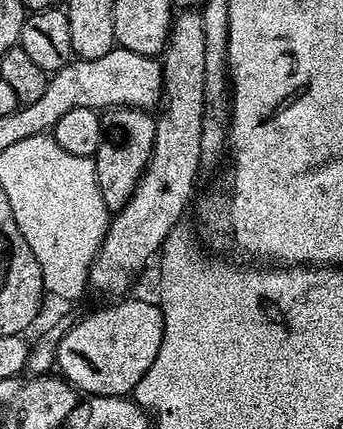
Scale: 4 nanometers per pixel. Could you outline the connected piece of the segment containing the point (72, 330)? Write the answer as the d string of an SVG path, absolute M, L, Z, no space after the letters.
M119 298L111 302L114 303L111 307L102 307L84 316L66 330L60 341L57 370L61 378L83 396L129 396L140 377L148 373L152 361L156 361L156 353L160 353L160 341L164 337L161 306L154 301L130 298Z

